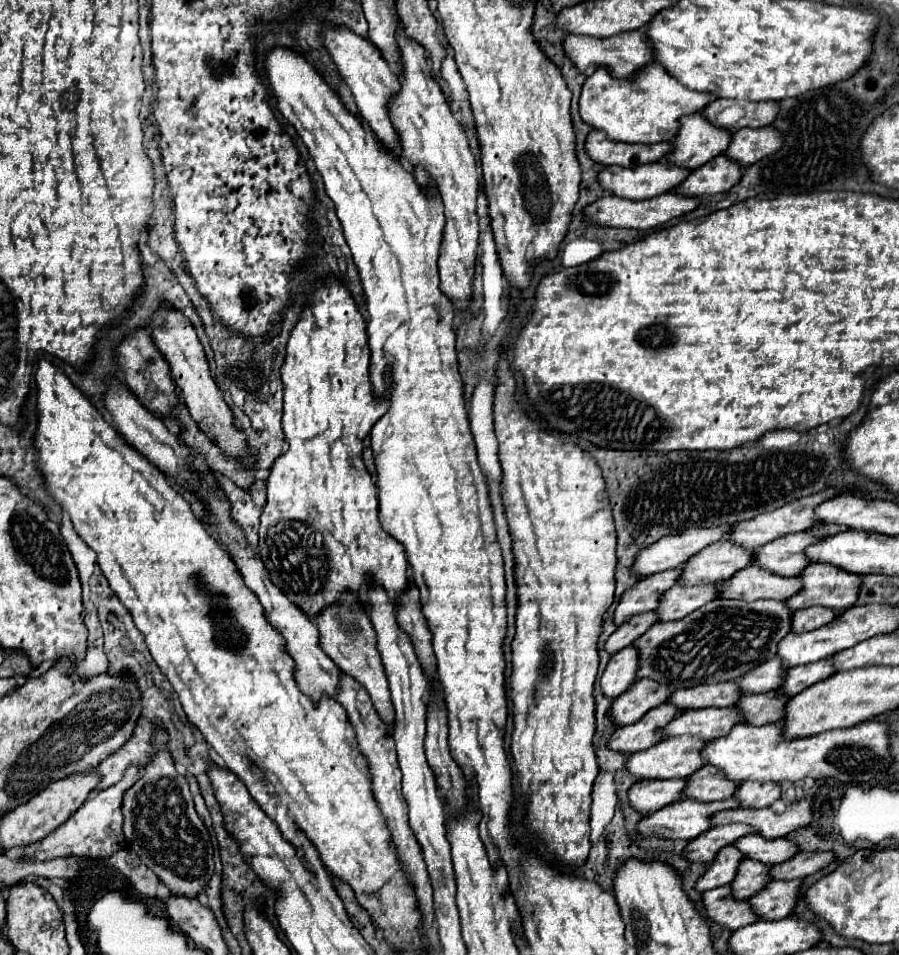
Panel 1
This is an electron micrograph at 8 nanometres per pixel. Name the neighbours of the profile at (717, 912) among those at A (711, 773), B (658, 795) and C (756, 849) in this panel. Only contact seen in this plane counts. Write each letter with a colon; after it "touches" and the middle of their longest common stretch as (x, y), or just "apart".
A: apart
B: apart
C: apart

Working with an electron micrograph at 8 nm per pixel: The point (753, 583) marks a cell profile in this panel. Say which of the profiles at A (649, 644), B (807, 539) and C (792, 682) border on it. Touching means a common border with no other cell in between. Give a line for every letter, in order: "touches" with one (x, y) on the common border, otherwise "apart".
A: touches (752, 601)
B: touches (774, 571)
C: apart

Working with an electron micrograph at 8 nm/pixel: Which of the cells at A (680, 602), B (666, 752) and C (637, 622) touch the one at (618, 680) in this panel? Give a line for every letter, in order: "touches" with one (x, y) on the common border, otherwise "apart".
A: apart
B: apart
C: touches (621, 649)

